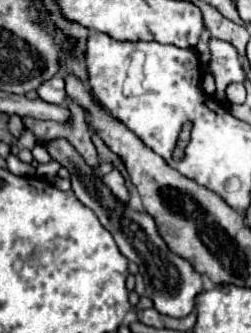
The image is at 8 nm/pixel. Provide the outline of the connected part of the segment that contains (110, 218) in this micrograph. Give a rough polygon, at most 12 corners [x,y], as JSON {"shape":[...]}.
{"shape":[[68,141],[46,147],[68,169],[74,195],[140,267],[162,315],[186,317],[200,273],[168,249],[146,211],[116,201]]}

